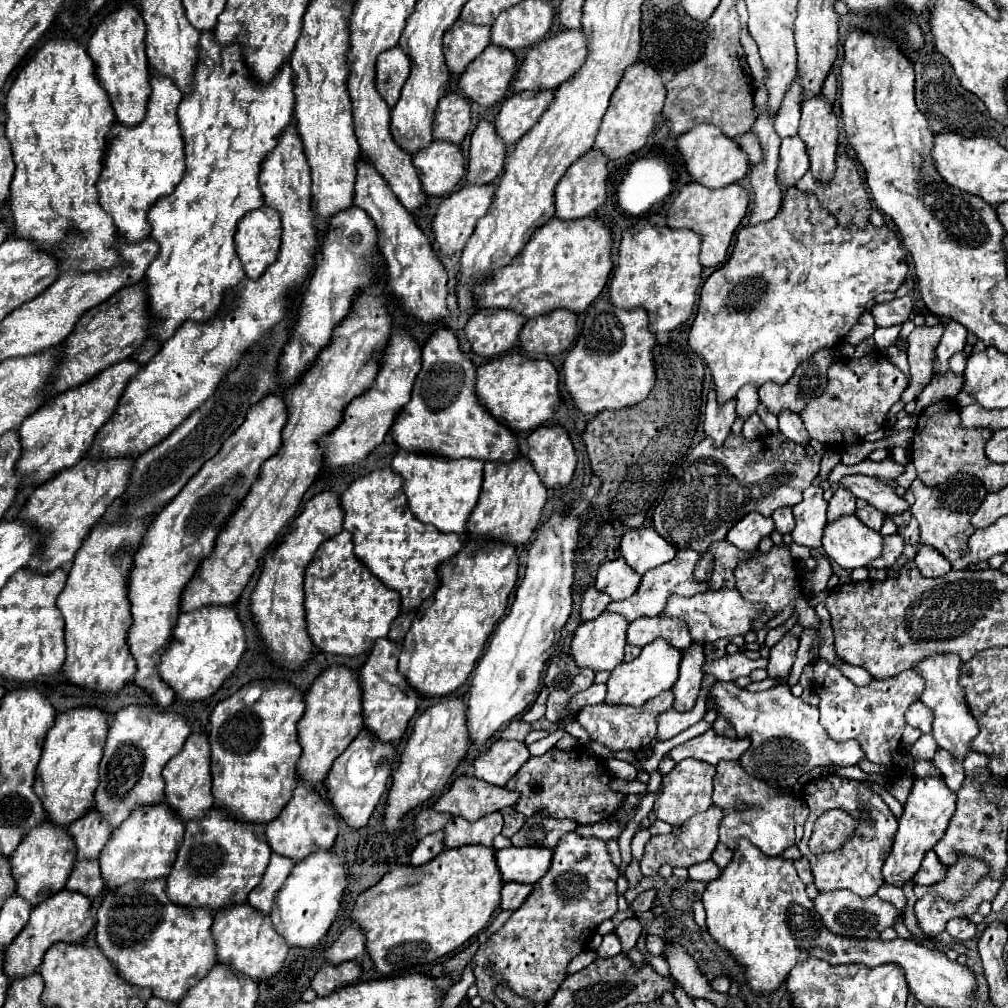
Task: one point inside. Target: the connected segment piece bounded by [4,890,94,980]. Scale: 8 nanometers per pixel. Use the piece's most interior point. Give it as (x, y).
(66, 916)

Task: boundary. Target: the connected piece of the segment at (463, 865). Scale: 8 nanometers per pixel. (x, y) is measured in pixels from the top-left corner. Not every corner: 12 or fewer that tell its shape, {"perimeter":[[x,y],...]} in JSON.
{"perimeter":[[494,848],[394,866],[352,920],[380,974],[434,962],[486,928]]}

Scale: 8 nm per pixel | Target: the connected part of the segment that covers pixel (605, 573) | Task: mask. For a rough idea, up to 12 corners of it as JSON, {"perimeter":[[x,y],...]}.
{"perimeter":[[606,560],[596,588],[612,600],[630,598],[642,576],[624,562]]}

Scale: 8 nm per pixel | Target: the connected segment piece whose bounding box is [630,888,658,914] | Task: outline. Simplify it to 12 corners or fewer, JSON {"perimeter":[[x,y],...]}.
{"perimeter":[[656,888],[640,894],[630,906],[636,914],[652,908]]}

